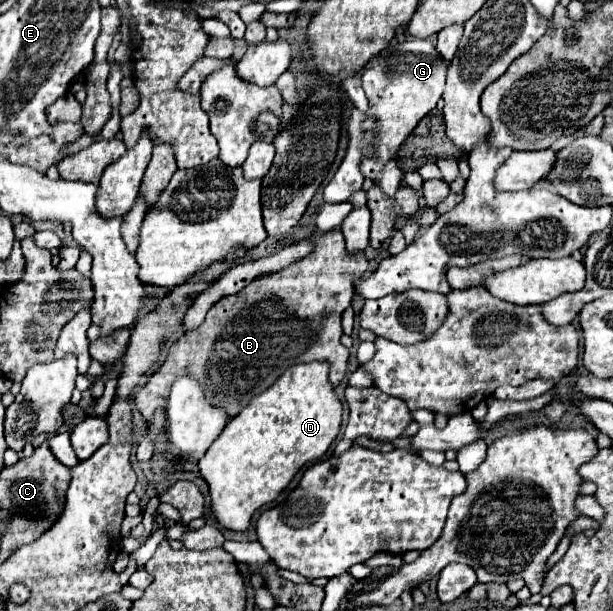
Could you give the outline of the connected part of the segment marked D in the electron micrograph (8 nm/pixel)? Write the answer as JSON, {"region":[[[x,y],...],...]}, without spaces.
{"region":[[[327,362],[291,366],[265,392],[253,396],[197,464],[209,484],[219,524],[247,530],[255,510],[273,502],[305,464],[321,460],[329,450],[341,428],[341,412],[343,404],[329,382]]]}

